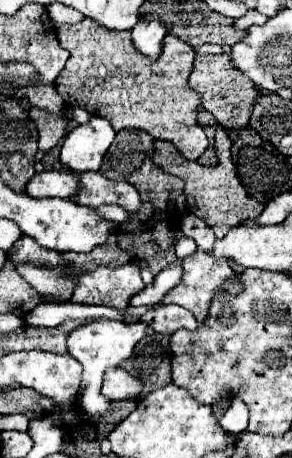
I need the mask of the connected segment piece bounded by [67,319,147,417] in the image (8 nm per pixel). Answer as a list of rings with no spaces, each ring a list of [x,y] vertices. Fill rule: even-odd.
[[[91,319],[85,325],[79,325],[73,329],[67,337],[67,351],[71,357],[81,361],[83,365],[83,381],[81,381],[81,407],[85,413],[93,417],[103,417],[109,413],[111,403],[101,395],[101,383],[103,373],[107,367],[117,367],[121,361],[125,361],[135,345],[145,337],[147,325],[141,323],[123,323],[117,319]]]

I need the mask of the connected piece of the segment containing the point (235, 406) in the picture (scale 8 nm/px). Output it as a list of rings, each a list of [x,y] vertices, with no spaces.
[[[233,399],[231,407],[227,409],[227,413],[221,419],[221,427],[227,433],[237,435],[237,433],[241,433],[241,431],[247,429],[247,415],[249,415],[247,405],[241,399]]]

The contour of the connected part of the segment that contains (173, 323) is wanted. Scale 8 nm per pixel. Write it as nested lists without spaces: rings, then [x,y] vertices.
[[[163,305],[163,307],[149,307],[149,311],[141,317],[153,331],[161,333],[161,335],[171,335],[179,329],[187,329],[193,331],[197,329],[197,321],[195,317],[179,307],[179,305]]]

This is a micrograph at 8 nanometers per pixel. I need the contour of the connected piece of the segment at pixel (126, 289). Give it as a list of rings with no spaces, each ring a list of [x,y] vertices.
[[[135,263],[121,265],[119,269],[95,269],[79,273],[73,289],[73,303],[81,305],[107,305],[123,311],[129,299],[145,289],[139,267]]]

